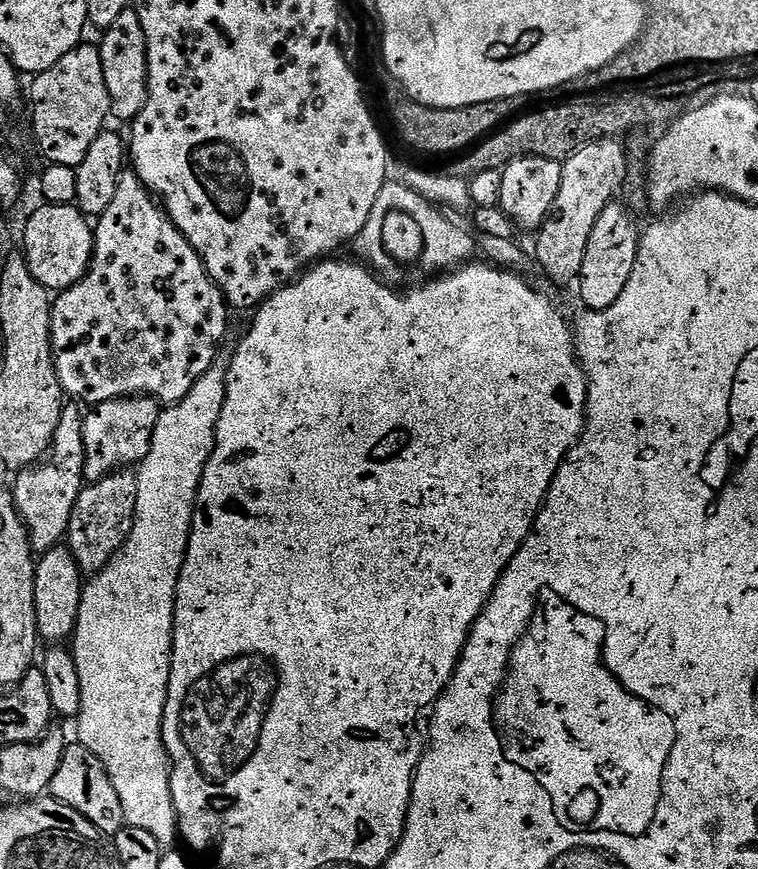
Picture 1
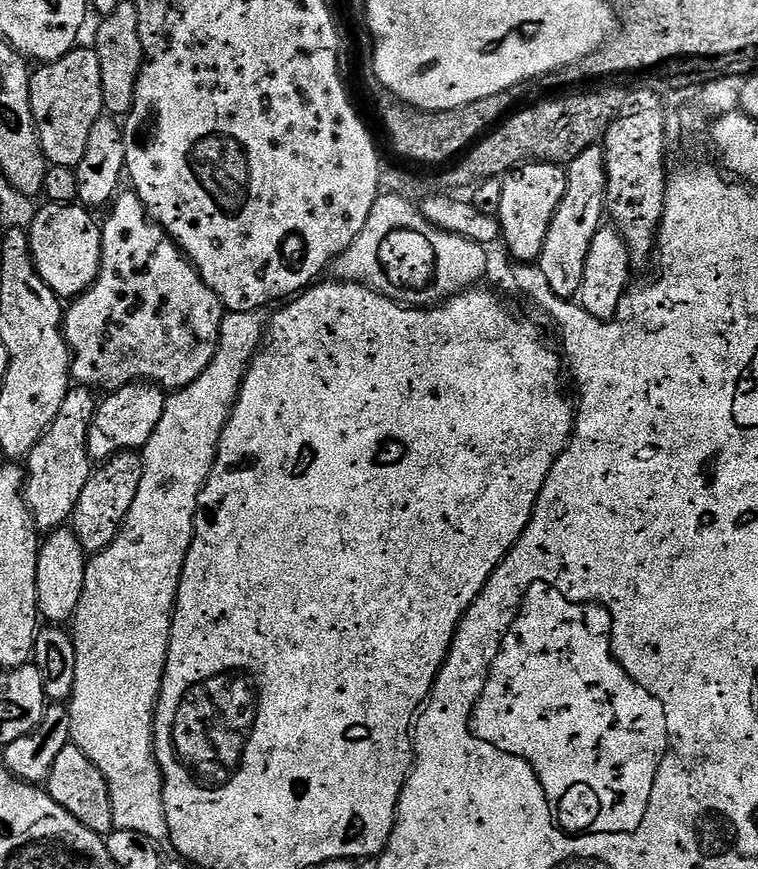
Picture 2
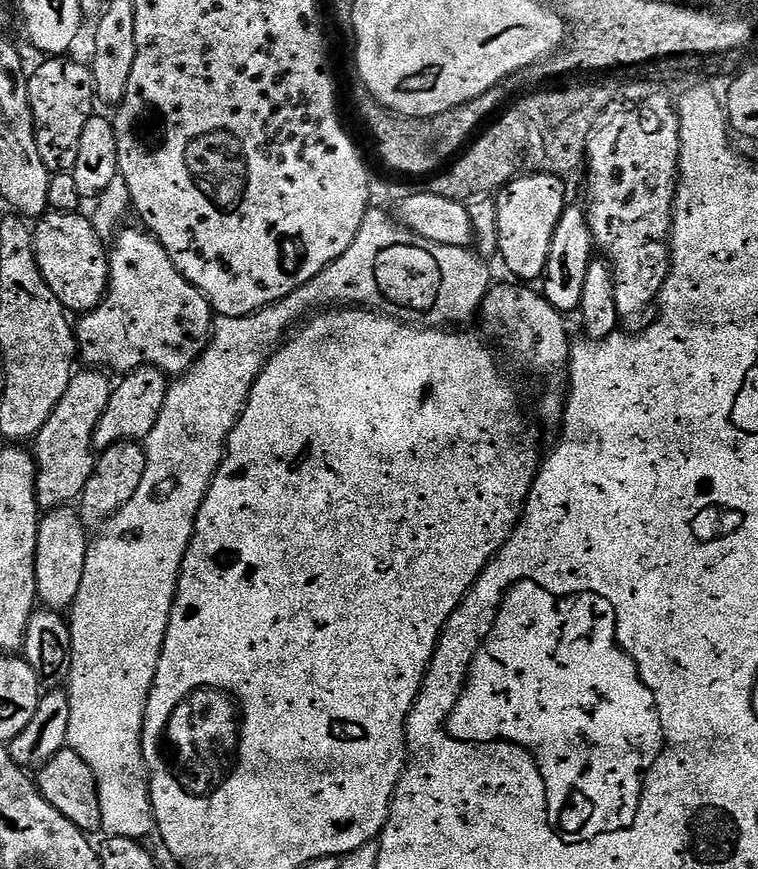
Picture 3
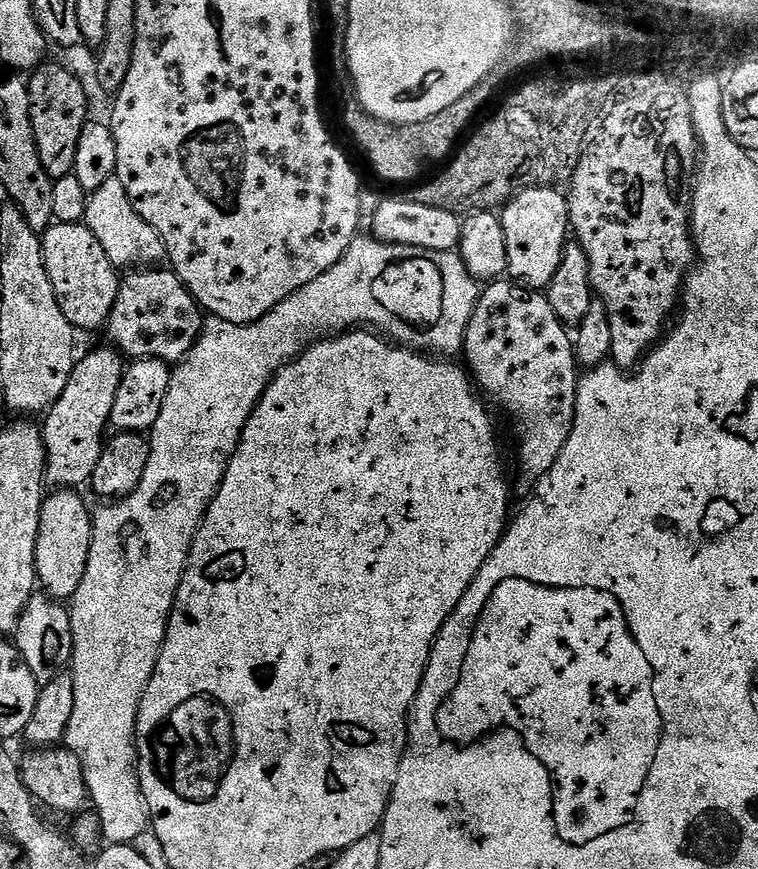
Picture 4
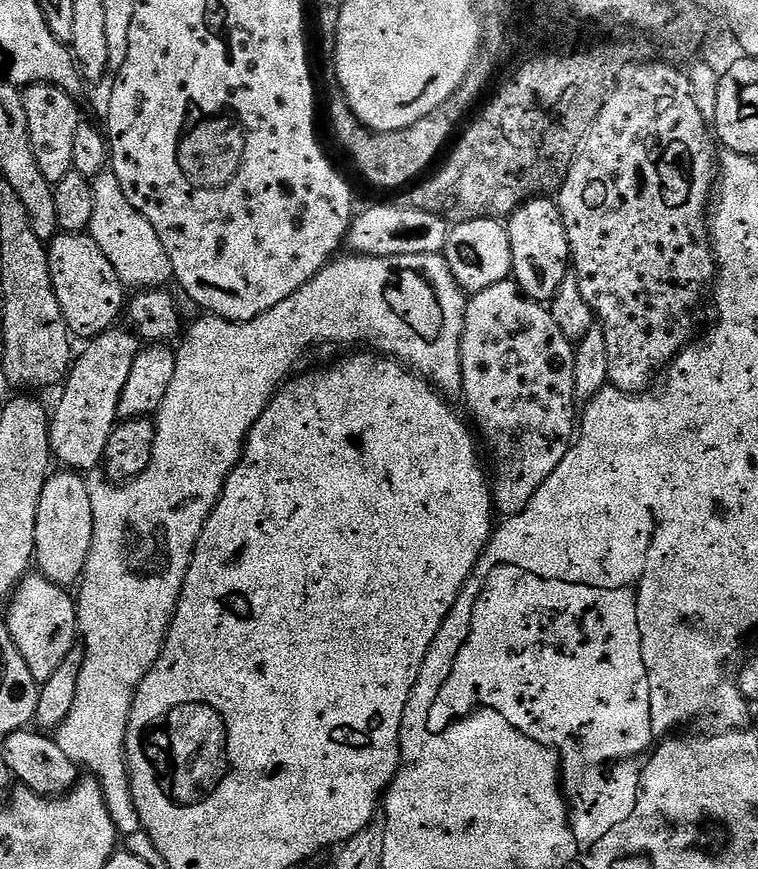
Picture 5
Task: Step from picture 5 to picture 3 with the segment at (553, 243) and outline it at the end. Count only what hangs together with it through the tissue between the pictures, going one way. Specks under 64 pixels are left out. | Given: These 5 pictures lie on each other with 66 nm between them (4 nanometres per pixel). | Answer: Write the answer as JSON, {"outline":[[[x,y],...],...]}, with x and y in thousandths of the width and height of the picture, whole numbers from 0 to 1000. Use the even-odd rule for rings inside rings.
{"outline":[[[708,198],[674,207],[653,227],[657,251],[654,288],[682,323],[707,325],[702,322],[711,323],[718,318],[731,267],[747,238],[744,211],[737,203]]]}

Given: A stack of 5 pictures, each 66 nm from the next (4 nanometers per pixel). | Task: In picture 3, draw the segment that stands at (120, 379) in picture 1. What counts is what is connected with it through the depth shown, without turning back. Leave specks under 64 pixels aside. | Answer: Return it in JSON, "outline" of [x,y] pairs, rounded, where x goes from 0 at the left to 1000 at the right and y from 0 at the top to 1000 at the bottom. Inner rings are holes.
{"outline":[[[165,261],[146,282],[142,336],[137,346],[124,358],[109,360],[104,365],[106,373],[103,368],[98,377],[103,410],[107,415],[116,418],[112,420],[144,429],[168,430],[178,428],[181,423],[207,423],[210,428],[232,435],[247,428],[253,418],[274,402],[282,360],[273,343],[237,314],[235,306],[230,306],[206,273],[179,262]]]}

